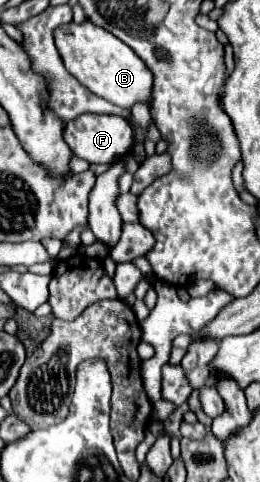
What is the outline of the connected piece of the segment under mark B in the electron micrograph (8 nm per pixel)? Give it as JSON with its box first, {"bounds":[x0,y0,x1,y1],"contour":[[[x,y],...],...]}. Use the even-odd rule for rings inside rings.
{"bounds":[54,20,154,110],"contour":[[[90,20],[82,24],[70,22],[54,30],[54,40],[66,70],[96,96],[128,110],[136,102],[150,100],[150,84],[154,80],[150,76],[150,70],[146,68],[146,64],[142,64],[142,60],[138,60],[130,46],[126,46],[104,28],[98,28]]]}

